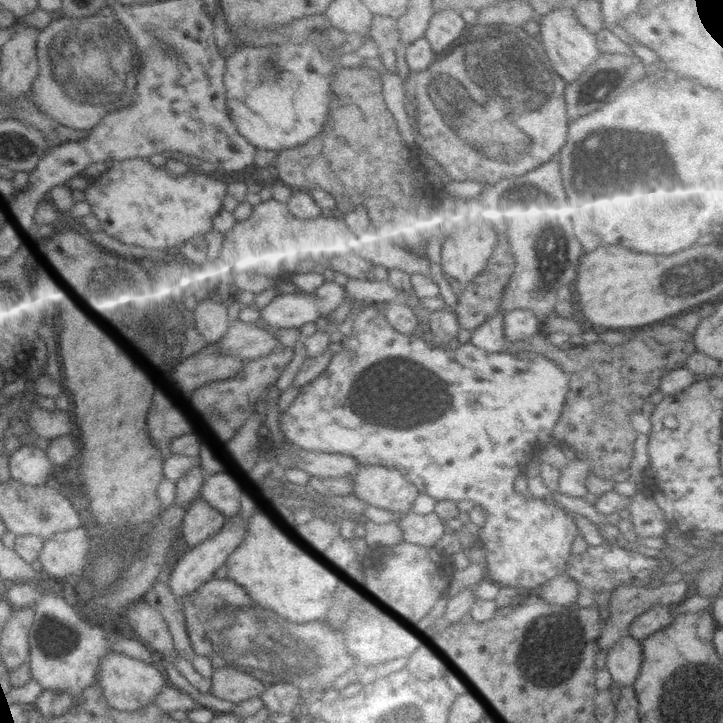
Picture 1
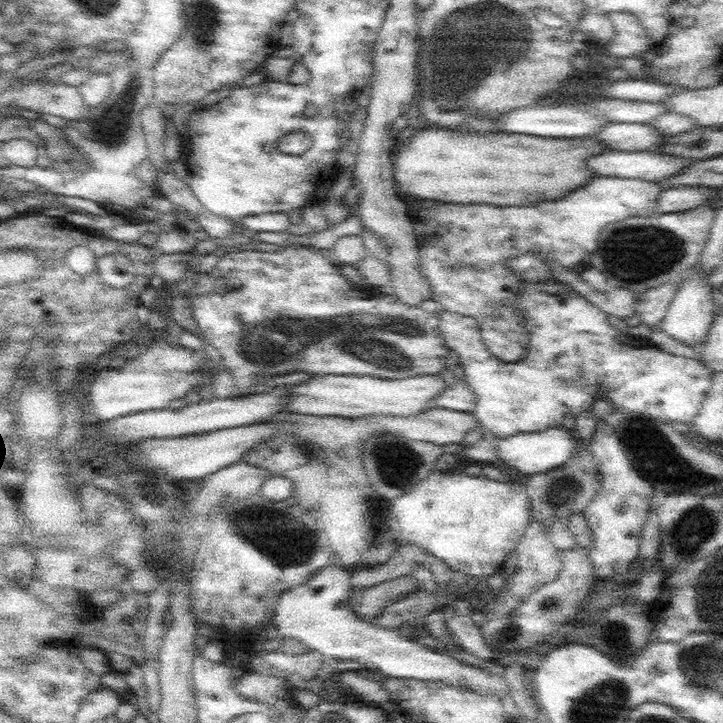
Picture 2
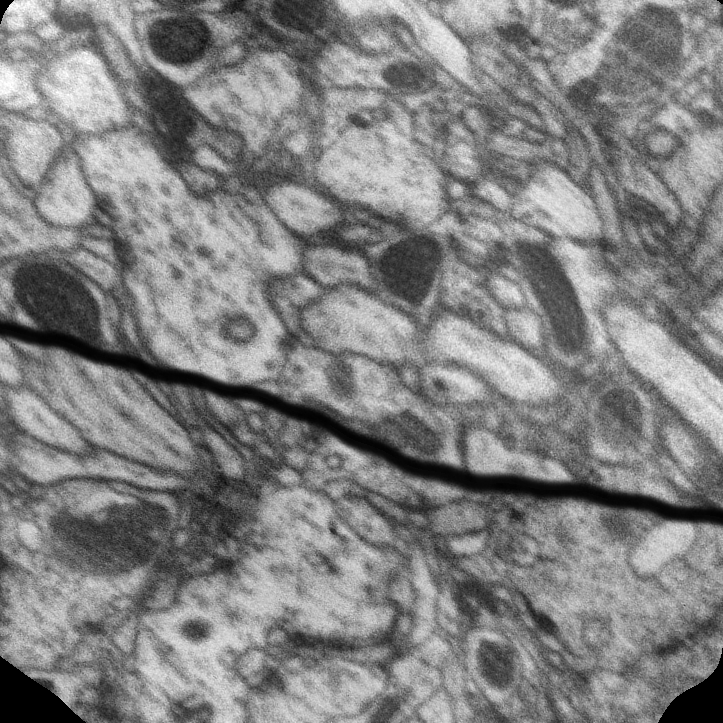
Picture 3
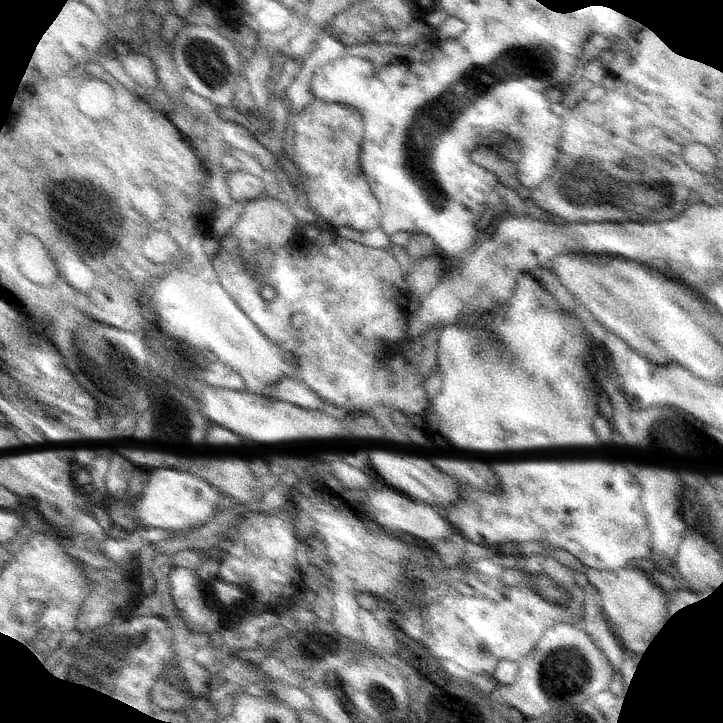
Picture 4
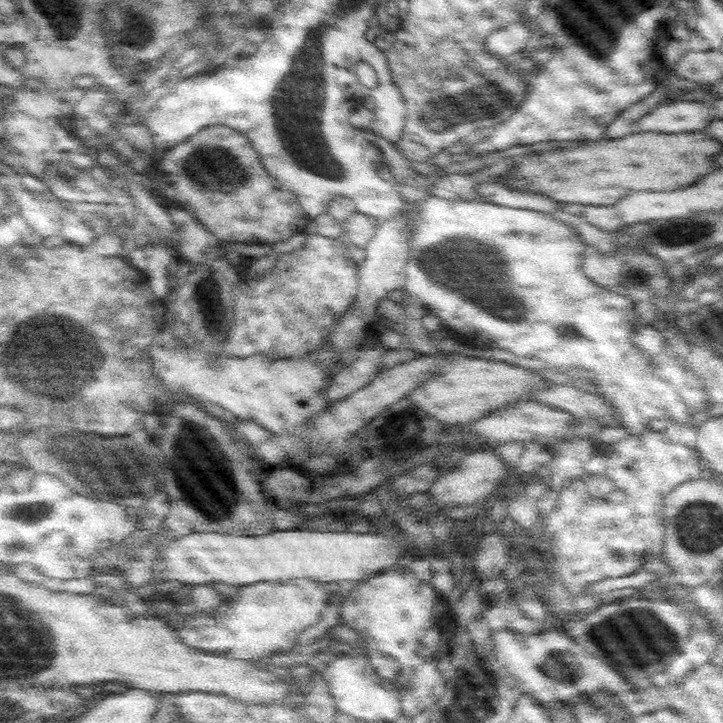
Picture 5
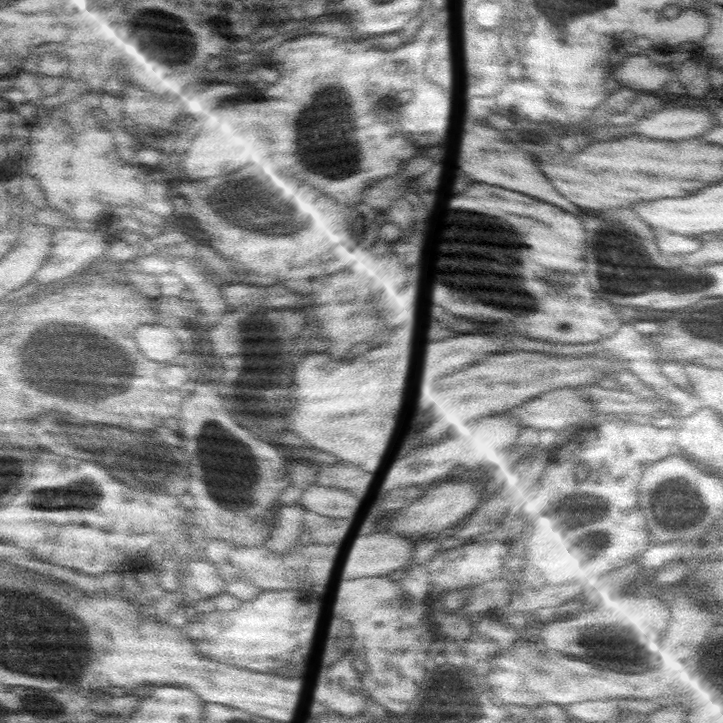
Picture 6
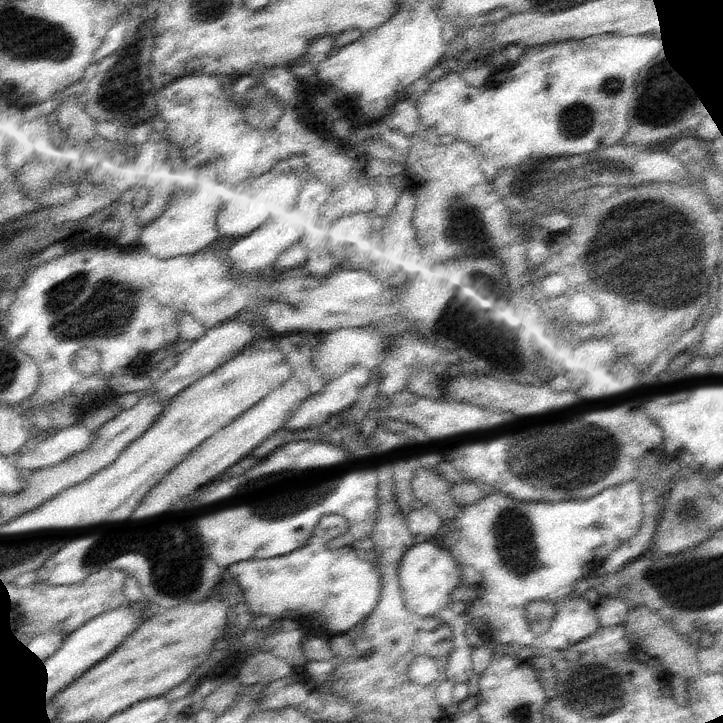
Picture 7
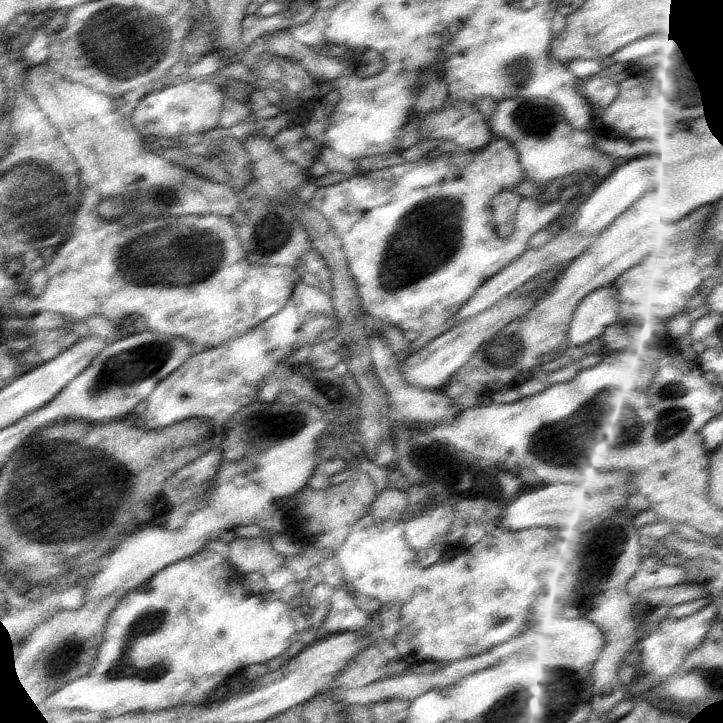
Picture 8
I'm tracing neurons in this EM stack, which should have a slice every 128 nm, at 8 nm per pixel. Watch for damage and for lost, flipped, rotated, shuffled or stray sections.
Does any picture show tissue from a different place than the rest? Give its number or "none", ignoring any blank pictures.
1

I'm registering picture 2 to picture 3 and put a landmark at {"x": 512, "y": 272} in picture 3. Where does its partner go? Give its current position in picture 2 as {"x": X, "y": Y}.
{"x": 300, "y": 505}

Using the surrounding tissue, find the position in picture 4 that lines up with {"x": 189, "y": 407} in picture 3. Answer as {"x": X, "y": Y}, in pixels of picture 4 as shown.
{"x": 542, "y": 305}

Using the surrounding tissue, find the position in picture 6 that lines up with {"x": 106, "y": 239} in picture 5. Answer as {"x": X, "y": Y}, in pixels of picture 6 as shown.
{"x": 129, "y": 268}

